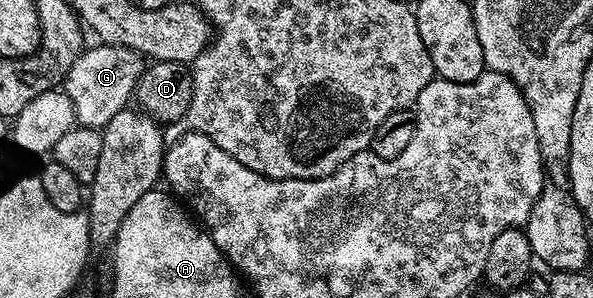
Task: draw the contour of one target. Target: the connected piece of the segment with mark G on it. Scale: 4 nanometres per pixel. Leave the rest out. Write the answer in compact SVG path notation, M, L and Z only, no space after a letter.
M102 43L95 45L86 48L76 59L65 75L63 90L73 103L76 122L83 127L102 130L111 117L126 110L130 104L136 92L137 81L145 72L147 61L143 55L125 46Z

